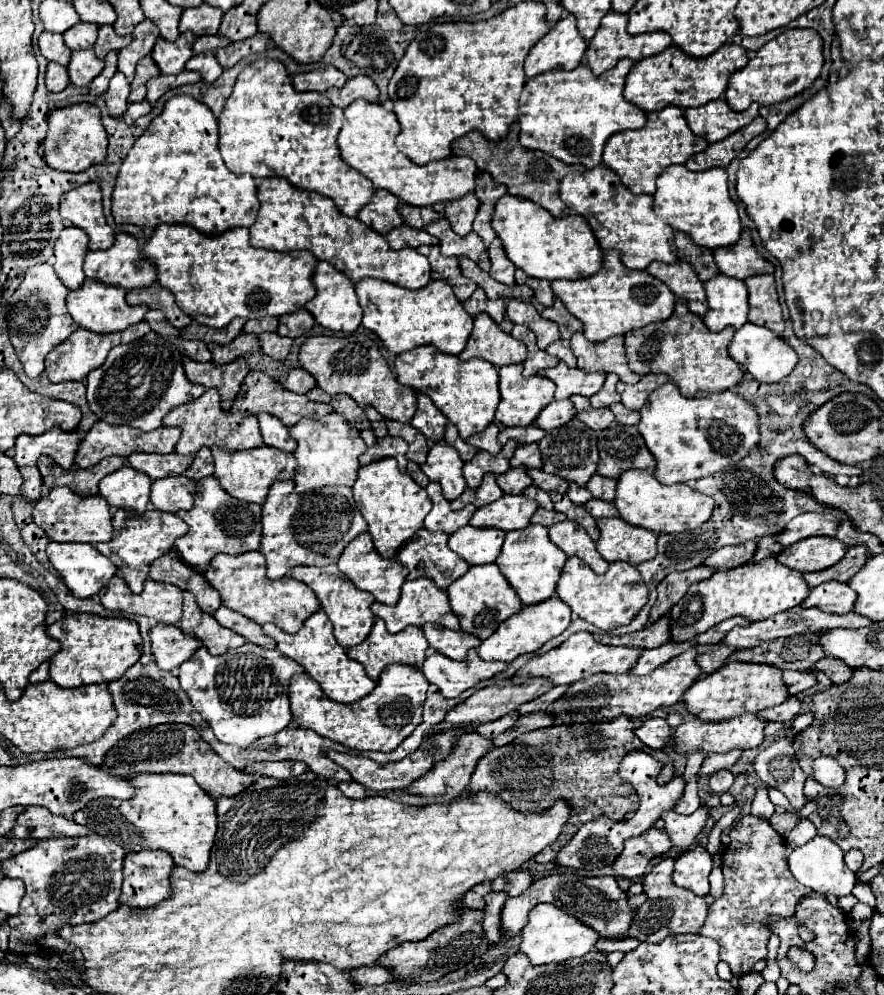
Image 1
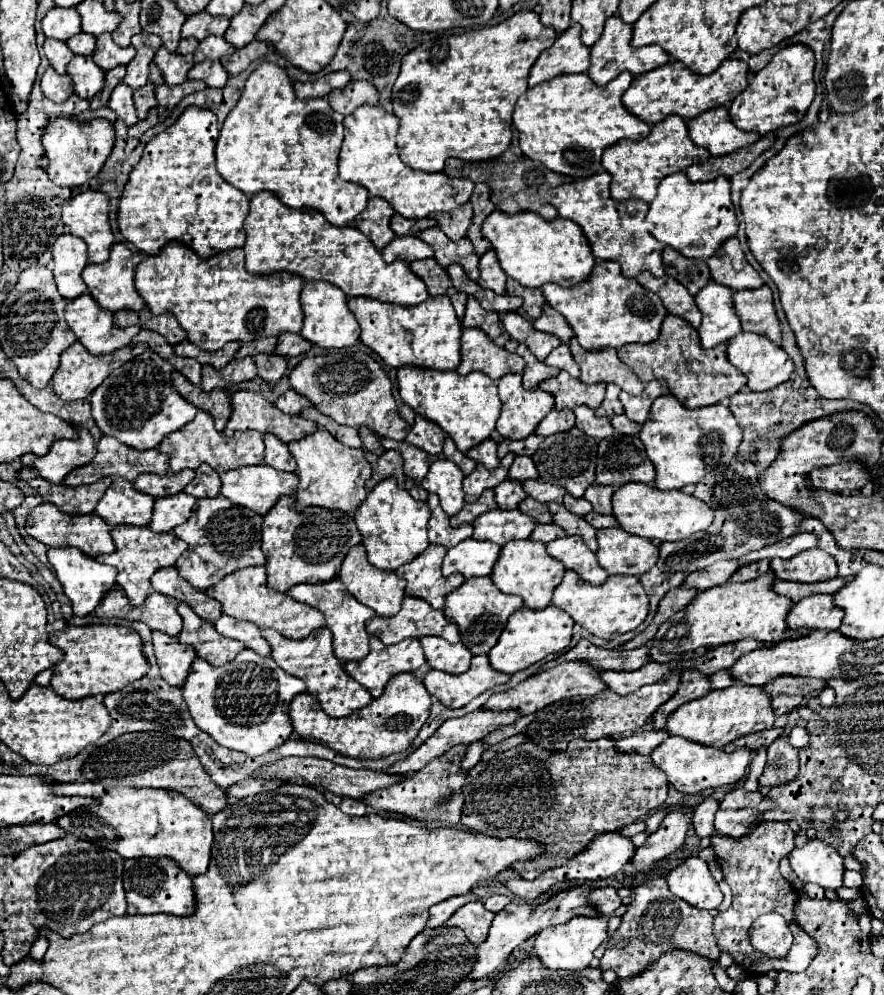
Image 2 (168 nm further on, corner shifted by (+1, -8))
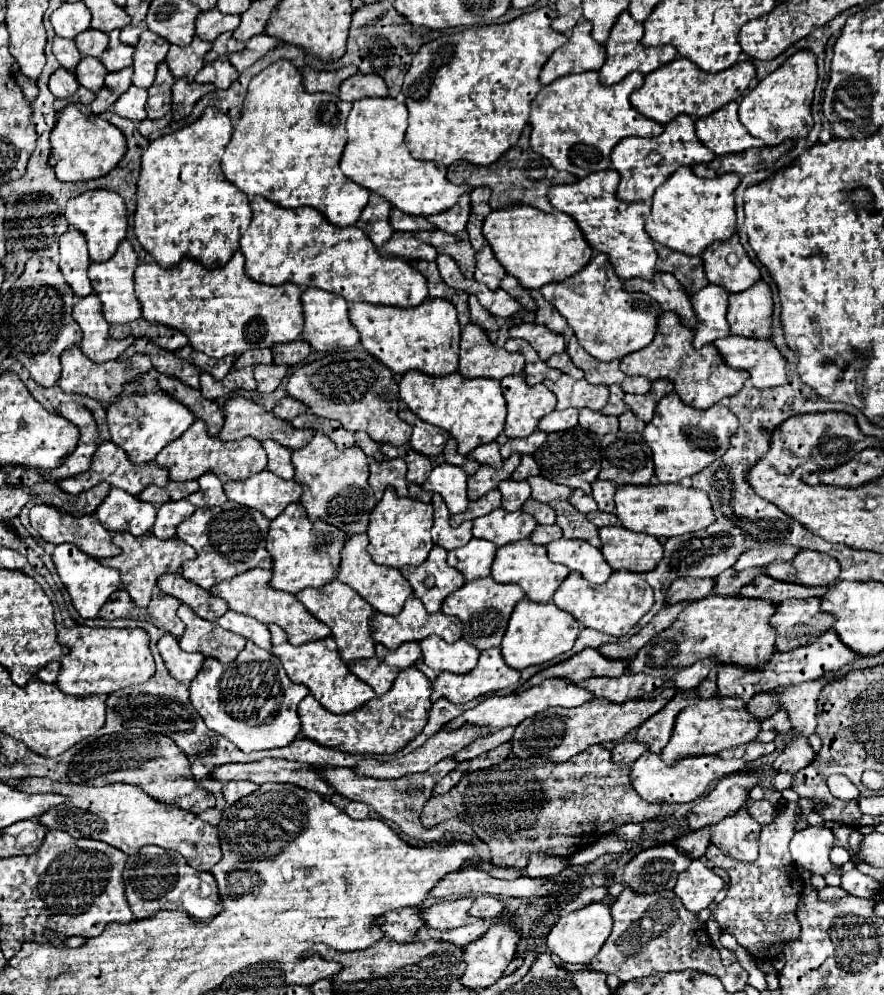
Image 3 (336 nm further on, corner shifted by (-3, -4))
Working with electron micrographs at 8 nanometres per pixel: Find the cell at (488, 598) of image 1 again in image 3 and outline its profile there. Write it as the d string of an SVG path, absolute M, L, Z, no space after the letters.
M483 577L465 583L461 589L453 591L445 601L441 611L447 615L455 615L463 623L463 639L477 647L479 651L499 647L501 639L507 629L507 621L517 605L525 597L525 591L519 585L499 585L493 581L493 577Z

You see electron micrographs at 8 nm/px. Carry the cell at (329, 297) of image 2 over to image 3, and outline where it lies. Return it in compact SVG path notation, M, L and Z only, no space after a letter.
M305 289L301 295L301 305L303 305L303 315L305 315L303 341L307 341L313 351L351 349L353 345L359 343L359 333L347 317L349 305L341 295L327 293L323 289Z

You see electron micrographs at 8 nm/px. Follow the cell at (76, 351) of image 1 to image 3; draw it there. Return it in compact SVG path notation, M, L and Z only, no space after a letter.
M77 347L63 351L61 355L61 379L59 379L59 387L65 393L81 393L81 395L89 395L97 401L105 401L105 403L115 403L117 397L123 393L123 385L129 383L129 379L135 379L139 375L147 375L147 371L151 371L151 359L147 355L133 355L129 361L107 361L107 363L91 363Z

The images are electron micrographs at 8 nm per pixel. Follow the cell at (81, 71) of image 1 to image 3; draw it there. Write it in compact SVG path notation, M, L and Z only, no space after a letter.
M83 57L73 73L75 73L79 85L83 85L85 89L97 93L103 87L107 69L103 67L103 63L97 57Z

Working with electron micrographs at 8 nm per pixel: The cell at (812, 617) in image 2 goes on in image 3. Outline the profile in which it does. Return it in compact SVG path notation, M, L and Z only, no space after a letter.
M787 599L777 605L771 627L777 631L775 649L789 651L815 639L817 629L829 629L835 619L821 611L821 599Z

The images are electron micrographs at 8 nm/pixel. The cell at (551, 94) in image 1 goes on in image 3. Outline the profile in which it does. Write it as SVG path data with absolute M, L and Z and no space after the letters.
M595 71L587 73L575 73L561 77L553 81L551 85L543 87L535 101L531 103L531 149L551 161L551 165L559 171L569 171L571 175L583 179L595 171L603 171L611 163L611 151L613 147L625 139L625 137L657 137L663 133L663 125L655 123L653 119L643 117L635 107L629 103L629 95L643 85L643 75L641 73L631 73L623 81L607 87L599 83L599 77Z

